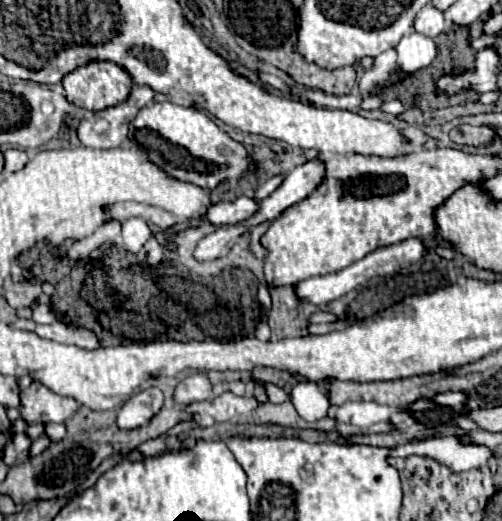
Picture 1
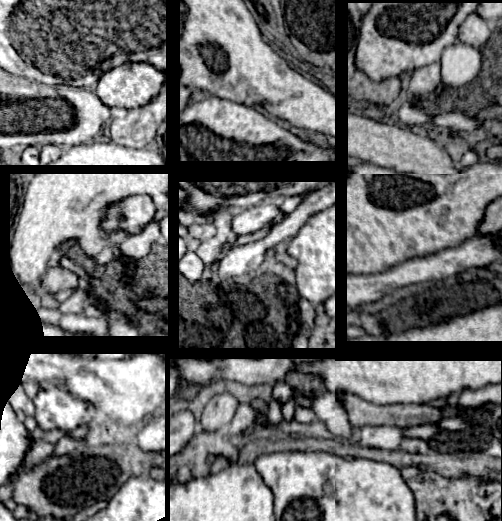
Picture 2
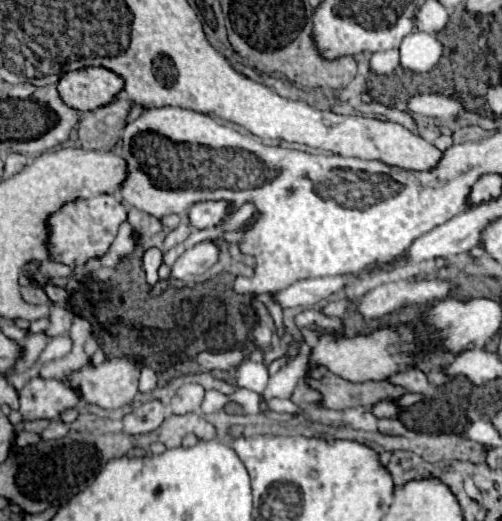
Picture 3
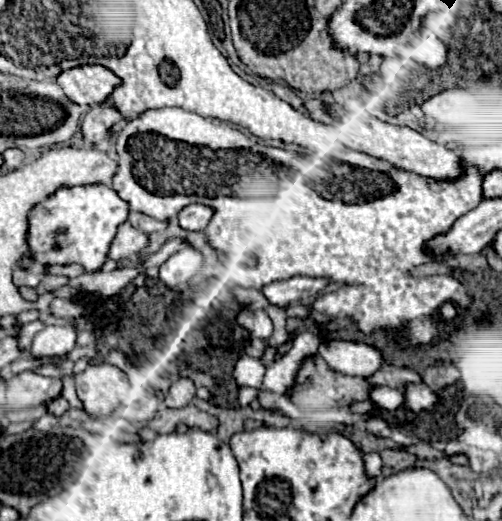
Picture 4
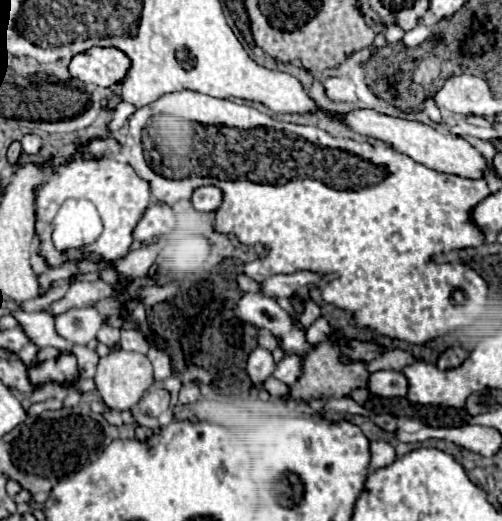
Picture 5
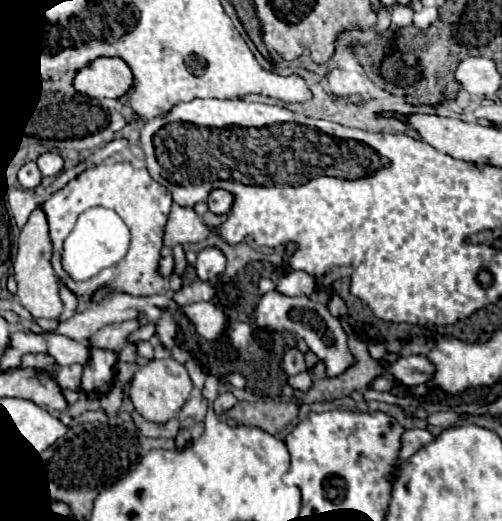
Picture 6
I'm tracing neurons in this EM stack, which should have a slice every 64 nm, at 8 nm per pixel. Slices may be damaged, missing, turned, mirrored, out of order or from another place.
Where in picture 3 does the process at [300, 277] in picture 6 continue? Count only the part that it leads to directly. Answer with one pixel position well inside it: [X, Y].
[306, 293]

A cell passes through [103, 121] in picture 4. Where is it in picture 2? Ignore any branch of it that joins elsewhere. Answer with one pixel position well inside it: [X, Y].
[137, 128]

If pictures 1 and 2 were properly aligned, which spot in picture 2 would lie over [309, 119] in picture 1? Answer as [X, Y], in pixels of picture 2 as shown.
[353, 129]

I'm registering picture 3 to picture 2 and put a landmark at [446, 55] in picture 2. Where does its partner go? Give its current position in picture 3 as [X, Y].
[404, 42]

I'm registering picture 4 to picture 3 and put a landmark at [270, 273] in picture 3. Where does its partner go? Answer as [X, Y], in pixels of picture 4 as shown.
[271, 266]

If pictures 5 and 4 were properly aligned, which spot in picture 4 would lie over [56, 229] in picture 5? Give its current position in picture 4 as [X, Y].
[39, 247]

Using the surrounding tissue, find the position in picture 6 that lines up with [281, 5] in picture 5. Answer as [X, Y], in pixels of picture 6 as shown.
[284, 2]

